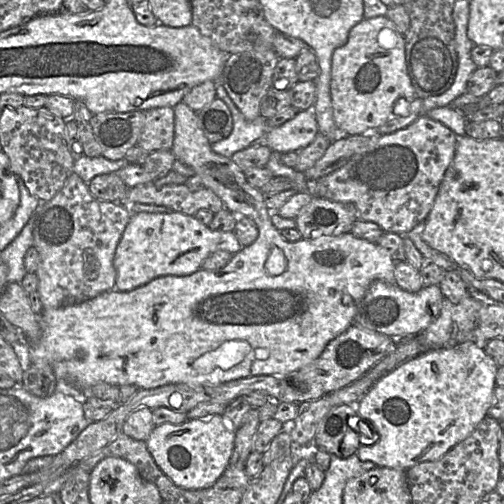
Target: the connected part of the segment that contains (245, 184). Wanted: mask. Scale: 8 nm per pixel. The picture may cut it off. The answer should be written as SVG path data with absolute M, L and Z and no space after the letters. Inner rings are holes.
M183 101L177 103L173 109L175 135L171 151L175 155L176 160L191 167L195 171L195 174L201 178L204 187L211 189L223 201L225 208L237 216L246 216L253 219L257 224L259 235L252 244L242 247L239 252L233 254L230 262L220 270L199 269L193 274L185 276L160 276L131 291L113 289L76 305L44 310L39 316L42 329L41 338L36 344L29 345L27 352L31 363L34 364L36 361L43 361L50 365L57 383L68 383L69 386L78 386L87 393L90 393L90 388L100 382L117 386L134 385L139 389L153 389L167 384L218 385L258 375L271 375L276 378L284 378L289 373L300 370L317 359L332 339L354 324L358 305L373 282L381 280L390 284L395 283L394 268L396 262L392 259L389 252L378 243L358 238L351 232L342 233L338 236L302 238L296 242L285 240L271 221L272 212L265 205L265 195L260 189L255 188L247 181L244 171L231 158L217 154L212 150L210 142L200 128L197 113ZM273 248L283 250L287 260L287 268L279 275L271 275L265 266L269 253Z

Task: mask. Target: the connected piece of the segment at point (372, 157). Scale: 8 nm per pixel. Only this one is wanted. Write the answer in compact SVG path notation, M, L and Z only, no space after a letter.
M424 113L410 125L390 134L370 135L367 145L355 152L339 169L316 180L317 196L351 203L361 220L377 223L385 232L407 235L429 215L444 174L456 152L457 135Z

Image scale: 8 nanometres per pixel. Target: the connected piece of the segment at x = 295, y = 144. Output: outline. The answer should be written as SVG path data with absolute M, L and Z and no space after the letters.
M299 110L292 119L283 125L268 128L262 143L265 143L273 152L298 152L307 147L318 132L313 110Z

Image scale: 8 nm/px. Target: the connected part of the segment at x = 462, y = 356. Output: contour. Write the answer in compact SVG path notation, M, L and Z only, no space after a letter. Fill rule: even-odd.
M473 341L430 350L397 366L355 404L359 417L370 422L379 434L373 444L359 446L359 459L403 470L440 459L488 415L498 368Z

